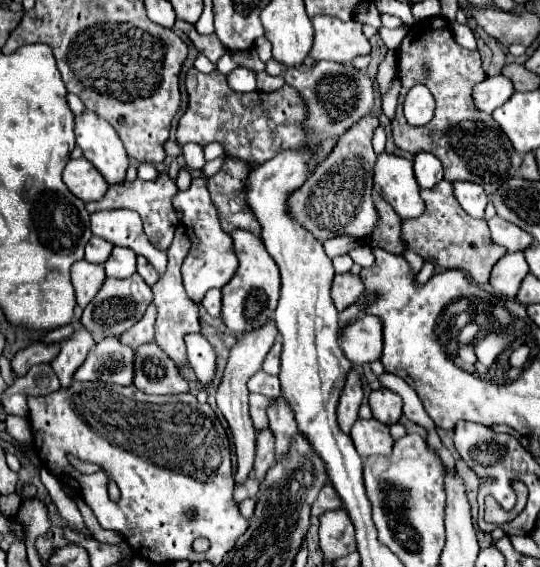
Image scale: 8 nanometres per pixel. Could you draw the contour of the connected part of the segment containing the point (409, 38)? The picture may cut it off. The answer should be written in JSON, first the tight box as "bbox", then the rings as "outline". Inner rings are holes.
{"bbox":[392,16,522,196],"outline":[[[440,16],[416,22],[396,50],[398,68],[402,74],[402,92],[398,112],[392,120],[392,138],[398,148],[410,154],[432,152],[438,156],[444,164],[446,180],[482,184],[484,192],[490,196],[494,190],[498,190],[498,186],[502,186],[502,182],[518,174],[522,156],[512,148],[512,142],[502,132],[498,122],[490,114],[482,114],[478,108],[474,108],[472,88],[486,78],[480,64],[480,54],[476,50],[472,52],[458,46],[452,38],[448,38],[448,34],[444,38],[438,36],[440,30],[448,32],[448,24]],[[414,84],[428,86],[436,100],[434,118],[424,126],[412,126],[406,122],[404,114],[400,114],[402,102]]]}

